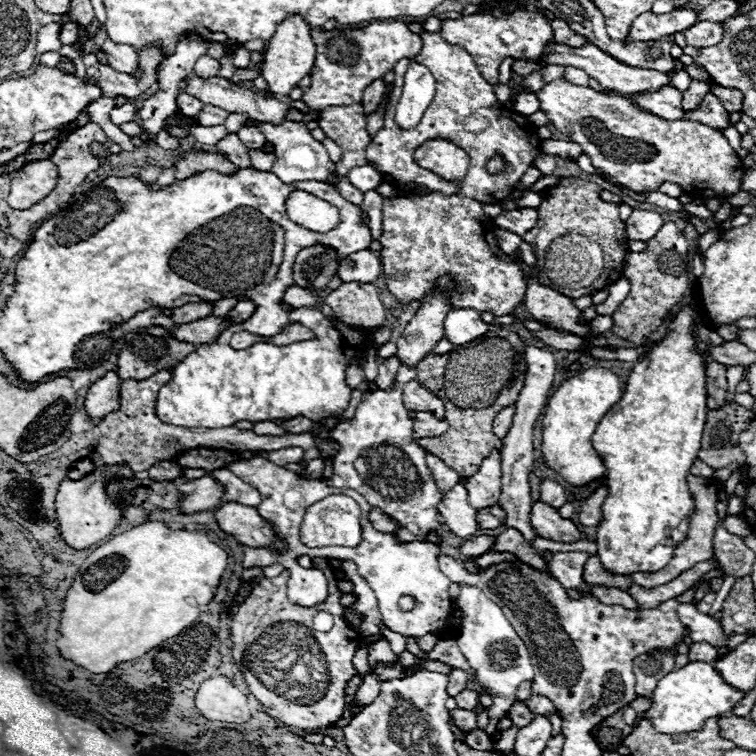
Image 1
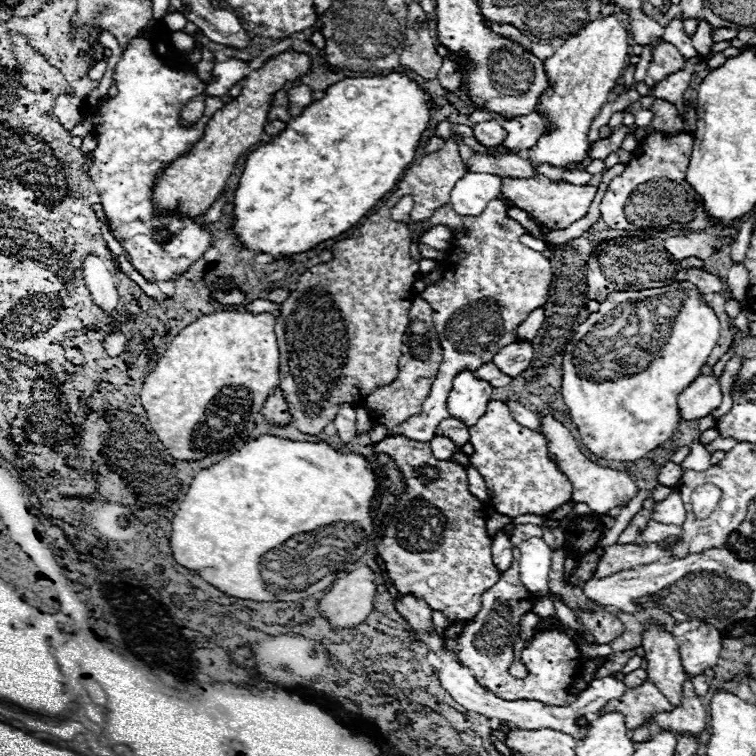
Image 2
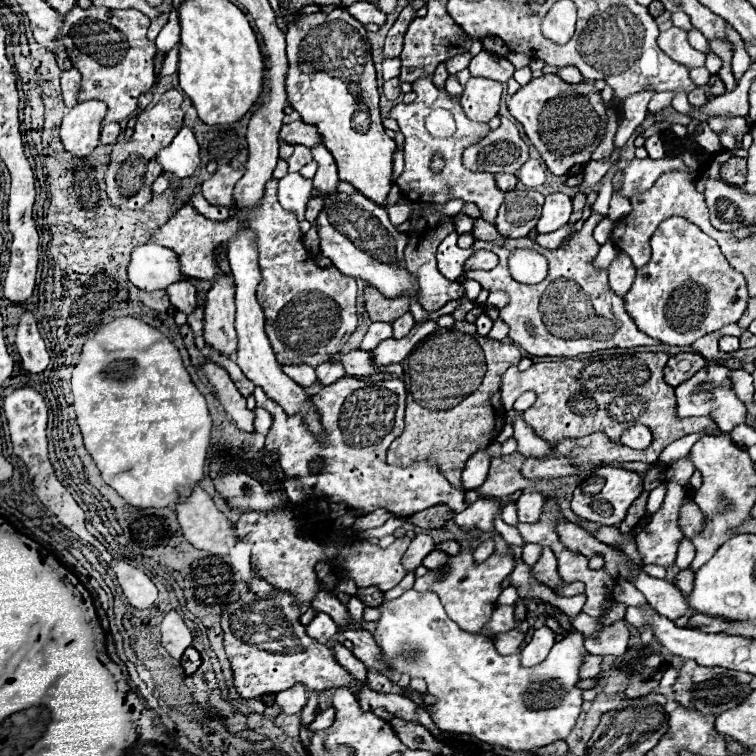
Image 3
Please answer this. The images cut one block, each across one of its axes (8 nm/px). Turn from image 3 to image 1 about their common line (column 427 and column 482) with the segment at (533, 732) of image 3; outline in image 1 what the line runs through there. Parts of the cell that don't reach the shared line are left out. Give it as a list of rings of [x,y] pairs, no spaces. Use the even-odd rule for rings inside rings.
[[[464,584],[462,592],[456,600],[456,606],[464,612],[462,630],[460,630],[456,644],[458,644],[460,652],[464,654],[464,658],[470,662],[470,666],[476,668],[478,680],[484,686],[488,686],[490,690],[494,690],[496,694],[500,694],[500,698],[504,700],[504,704],[492,704],[492,708],[486,708],[488,714],[492,718],[504,718],[508,714],[512,702],[516,700],[514,698],[516,688],[522,682],[534,678],[534,666],[530,662],[528,648],[524,646],[524,642],[520,640],[516,630],[508,622],[508,618],[500,610],[500,606],[496,606],[496,602],[486,598],[482,590]],[[502,640],[504,640],[504,644],[502,644]]]

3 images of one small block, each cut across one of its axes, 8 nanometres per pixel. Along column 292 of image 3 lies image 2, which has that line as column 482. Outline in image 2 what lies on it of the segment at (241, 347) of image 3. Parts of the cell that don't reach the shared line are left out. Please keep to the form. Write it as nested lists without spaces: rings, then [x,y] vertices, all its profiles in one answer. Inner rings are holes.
[[[464,370],[452,380],[452,390],[448,396],[448,412],[452,418],[462,420],[470,428],[486,412],[486,404],[492,400],[490,396],[492,386],[484,380],[474,378],[470,370]]]

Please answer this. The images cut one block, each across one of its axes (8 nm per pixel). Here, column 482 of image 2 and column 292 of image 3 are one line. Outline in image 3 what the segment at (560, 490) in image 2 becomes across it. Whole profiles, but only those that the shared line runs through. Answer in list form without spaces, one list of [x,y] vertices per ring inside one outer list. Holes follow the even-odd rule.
[[[346,376],[330,386],[324,386],[310,398],[310,404],[324,426],[324,440],[314,438],[304,424],[304,418],[298,418],[298,414],[288,416],[282,406],[270,400],[260,388],[254,390],[254,396],[256,406],[268,410],[272,416],[266,450],[278,454],[278,462],[286,476],[300,480],[302,492],[310,498],[344,502],[362,516],[384,508],[398,518],[412,516],[436,504],[448,504],[454,512],[468,506],[464,502],[464,490],[452,486],[436,464],[416,462],[406,468],[386,464],[388,446],[404,430],[406,388],[402,380],[360,382]],[[316,460],[322,462],[318,472],[314,470]]]

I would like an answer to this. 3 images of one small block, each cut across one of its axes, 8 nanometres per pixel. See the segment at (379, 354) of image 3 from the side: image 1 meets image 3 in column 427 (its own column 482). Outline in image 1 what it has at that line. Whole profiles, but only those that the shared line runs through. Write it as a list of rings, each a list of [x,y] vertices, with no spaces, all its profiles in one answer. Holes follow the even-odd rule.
[[[456,308],[444,320],[444,336],[454,344],[462,346],[490,330],[486,322],[480,320],[480,314],[474,308]]]

